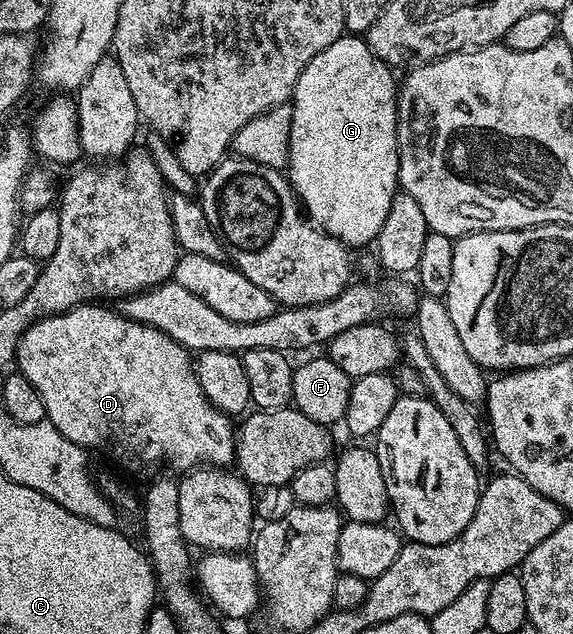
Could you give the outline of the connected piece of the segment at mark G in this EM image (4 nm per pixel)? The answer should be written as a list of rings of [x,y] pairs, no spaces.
[[[341,36],[330,44],[298,76],[292,90],[292,123],[286,177],[302,203],[305,215],[345,246],[355,248],[375,243],[386,212],[398,192],[400,161],[396,147],[396,96],[398,78],[360,36]]]

